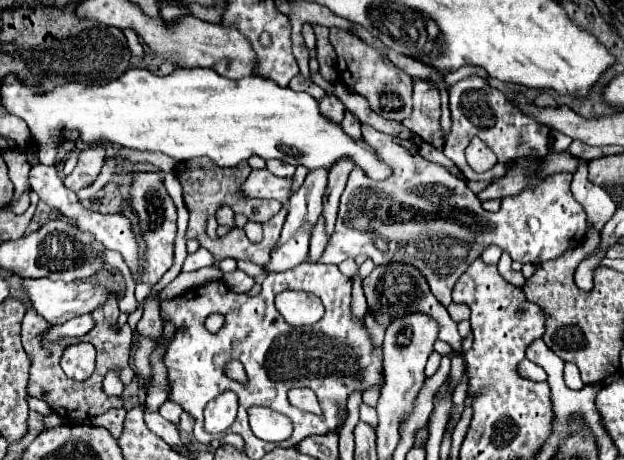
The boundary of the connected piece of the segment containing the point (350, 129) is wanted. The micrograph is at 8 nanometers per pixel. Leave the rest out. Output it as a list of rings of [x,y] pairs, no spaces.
[[[346,111],[344,121],[340,125],[342,125],[342,129],[346,129],[346,135],[350,135],[354,139],[362,139],[362,135],[360,135],[360,121],[352,113]]]

